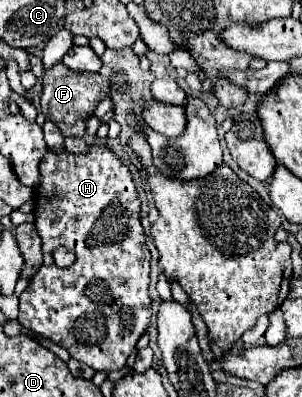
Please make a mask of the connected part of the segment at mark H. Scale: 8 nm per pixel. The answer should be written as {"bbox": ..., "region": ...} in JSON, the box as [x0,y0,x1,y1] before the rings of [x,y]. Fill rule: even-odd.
{"bbox":[19,146,151,372],"region":[[[89,146],[89,152],[87,154],[81,154],[81,156],[75,156],[75,154],[69,154],[69,152],[55,152],[55,150],[49,150],[49,154],[43,158],[41,162],[41,182],[39,186],[35,188],[35,226],[39,230],[39,236],[43,240],[43,266],[37,270],[37,274],[31,278],[29,282],[29,288],[19,296],[19,324],[49,338],[51,342],[63,346],[71,358],[91,366],[93,370],[103,370],[103,372],[109,372],[109,370],[121,370],[125,364],[127,364],[127,358],[129,354],[135,350],[137,346],[137,340],[141,338],[141,334],[147,330],[147,324],[149,324],[149,318],[151,318],[151,298],[149,298],[149,260],[151,260],[151,254],[149,254],[149,248],[145,244],[145,234],[143,234],[143,226],[139,222],[139,200],[137,200],[137,192],[135,192],[135,184],[133,184],[133,178],[131,178],[131,172],[127,166],[121,164],[121,160],[105,146]],[[59,246],[65,246],[69,250],[75,252],[75,262],[69,266],[69,268],[59,268],[55,266],[53,262],[53,252],[55,248]]]}

